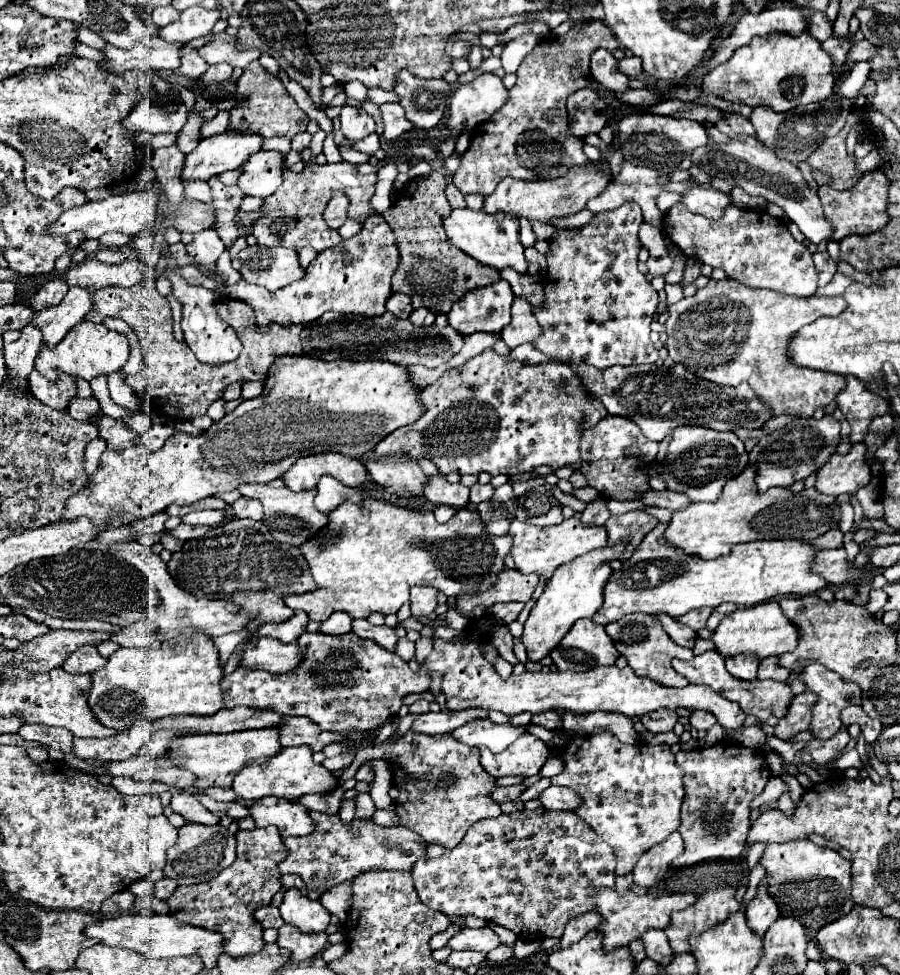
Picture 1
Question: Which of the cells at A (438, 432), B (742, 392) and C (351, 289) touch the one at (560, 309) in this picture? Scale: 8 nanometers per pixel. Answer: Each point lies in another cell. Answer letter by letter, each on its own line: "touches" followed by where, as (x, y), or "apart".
A: touches (563, 362)
B: touches (613, 365)
C: apart

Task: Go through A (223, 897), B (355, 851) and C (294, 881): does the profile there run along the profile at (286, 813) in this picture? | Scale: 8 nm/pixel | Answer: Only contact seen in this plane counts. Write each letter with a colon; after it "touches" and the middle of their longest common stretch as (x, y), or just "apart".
A: touches (275, 828)
B: touches (309, 833)
C: apart

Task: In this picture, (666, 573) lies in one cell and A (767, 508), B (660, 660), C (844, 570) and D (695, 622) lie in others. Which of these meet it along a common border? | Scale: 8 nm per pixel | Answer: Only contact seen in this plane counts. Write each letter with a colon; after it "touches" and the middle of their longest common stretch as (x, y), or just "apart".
A: touches (732, 546)
B: touches (631, 613)
C: touches (817, 573)
D: touches (696, 608)

